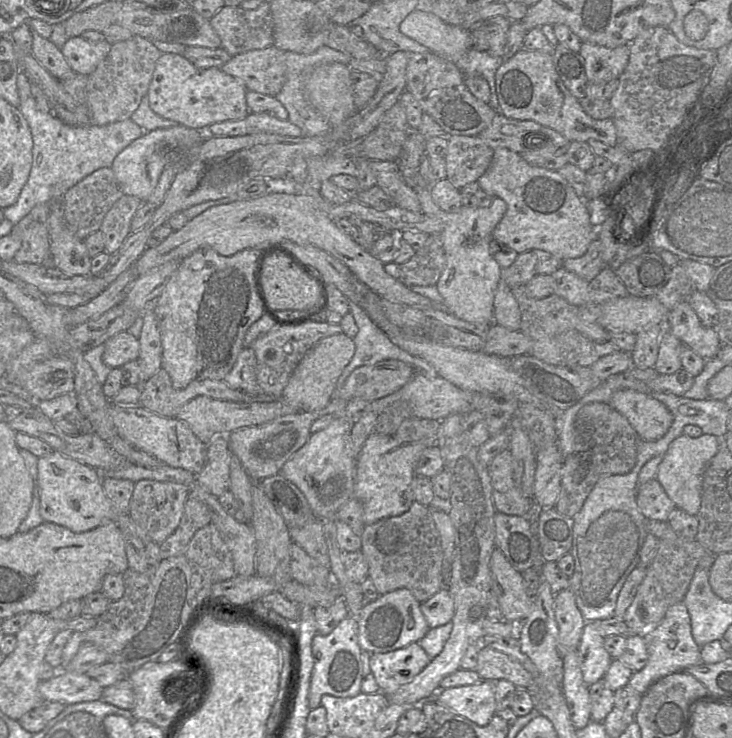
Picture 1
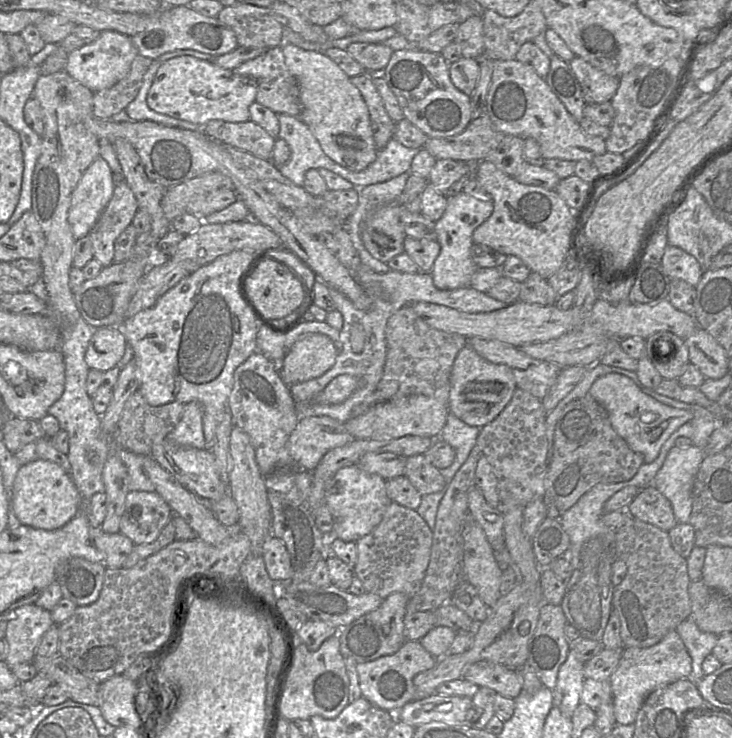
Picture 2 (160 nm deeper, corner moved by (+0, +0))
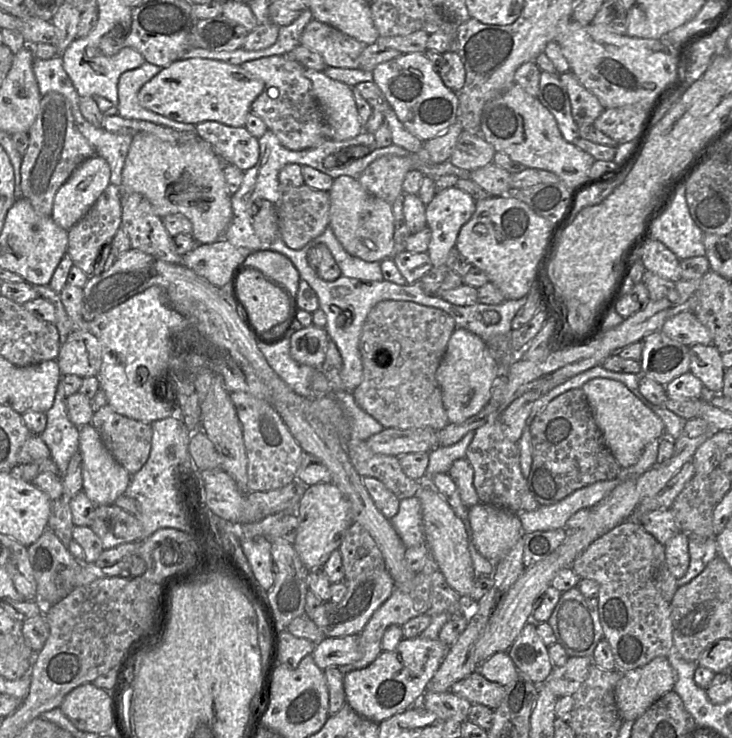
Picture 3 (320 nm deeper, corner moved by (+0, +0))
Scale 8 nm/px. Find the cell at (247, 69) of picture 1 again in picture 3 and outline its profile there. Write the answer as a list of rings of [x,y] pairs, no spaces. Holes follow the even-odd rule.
[[[276,55],[251,60],[240,66],[264,83],[265,89],[252,103],[251,111],[263,120],[284,147],[299,151],[332,140],[325,115],[300,63],[287,55]]]

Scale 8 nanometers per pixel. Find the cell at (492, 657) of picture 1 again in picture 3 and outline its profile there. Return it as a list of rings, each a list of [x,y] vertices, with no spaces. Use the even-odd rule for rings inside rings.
[[[477,671],[454,683],[450,691],[471,704],[481,704],[492,710],[504,696],[503,685],[487,680]]]

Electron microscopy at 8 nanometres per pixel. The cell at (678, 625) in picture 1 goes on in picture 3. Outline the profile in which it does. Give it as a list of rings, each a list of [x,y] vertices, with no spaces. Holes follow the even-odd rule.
[[[666,656],[620,675],[615,702],[623,721],[634,721],[663,694],[671,691],[677,674]]]

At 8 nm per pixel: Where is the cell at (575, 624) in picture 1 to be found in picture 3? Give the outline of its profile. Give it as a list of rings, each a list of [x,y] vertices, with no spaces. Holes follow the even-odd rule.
[[[530,620],[522,629],[508,655],[516,665],[537,686],[540,686],[554,668],[548,655],[548,647],[539,637],[537,623]]]

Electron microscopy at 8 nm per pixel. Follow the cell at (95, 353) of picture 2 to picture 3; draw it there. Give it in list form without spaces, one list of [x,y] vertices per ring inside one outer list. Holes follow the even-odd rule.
[[[74,330],[60,346],[56,358],[61,377],[96,376],[102,364],[102,350],[98,339],[89,332]]]

